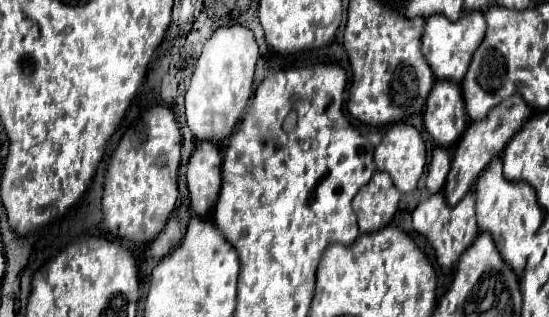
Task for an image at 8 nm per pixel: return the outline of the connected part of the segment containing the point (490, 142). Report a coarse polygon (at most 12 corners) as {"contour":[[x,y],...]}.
{"contour":[[523,95],[473,121],[453,151],[443,193],[457,203],[531,107]]}

